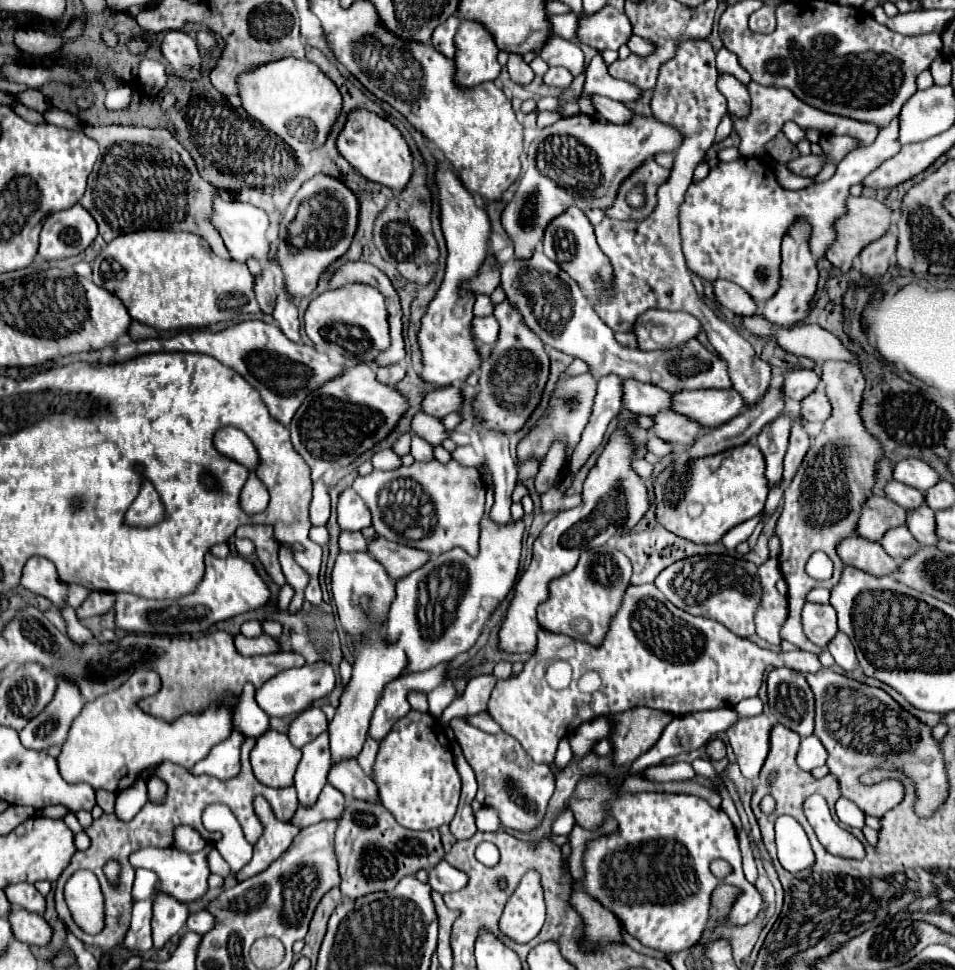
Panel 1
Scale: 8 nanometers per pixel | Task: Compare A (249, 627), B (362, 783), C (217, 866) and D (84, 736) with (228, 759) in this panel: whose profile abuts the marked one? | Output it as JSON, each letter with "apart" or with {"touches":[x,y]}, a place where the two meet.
{"A":"apart","B":"apart","C":"apart","D":{"touches":[211,748]}}

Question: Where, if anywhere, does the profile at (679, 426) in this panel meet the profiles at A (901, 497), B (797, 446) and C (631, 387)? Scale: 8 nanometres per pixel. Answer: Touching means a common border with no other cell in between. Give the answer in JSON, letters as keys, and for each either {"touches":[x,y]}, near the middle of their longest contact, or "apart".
{"A":"apart","B":"apart","C":{"touches":[661,410]}}

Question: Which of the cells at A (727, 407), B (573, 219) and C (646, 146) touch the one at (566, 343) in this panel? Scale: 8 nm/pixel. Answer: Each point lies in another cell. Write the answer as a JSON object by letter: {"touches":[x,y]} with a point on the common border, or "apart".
{"A":{"touches":[703,388]},"B":{"touches":[555,262]},"C":{"touches":[529,258]}}

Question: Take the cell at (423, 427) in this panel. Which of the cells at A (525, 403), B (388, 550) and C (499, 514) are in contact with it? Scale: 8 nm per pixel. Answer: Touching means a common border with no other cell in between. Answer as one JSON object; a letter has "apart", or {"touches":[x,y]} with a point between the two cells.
{"A":"apart","B":"apart","C":"apart"}

